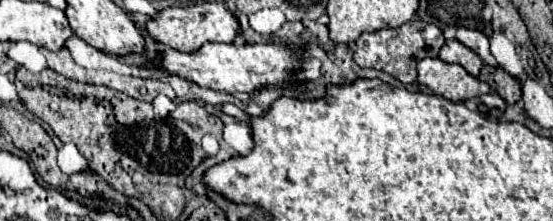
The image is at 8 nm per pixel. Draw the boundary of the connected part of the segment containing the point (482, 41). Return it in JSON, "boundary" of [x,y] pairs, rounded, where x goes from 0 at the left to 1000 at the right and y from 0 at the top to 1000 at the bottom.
{"boundary":[[[832,122],[828,149],[825,149],[825,176],[832,195],[839,195],[843,213],[850,213],[861,249],[868,249],[868,267],[879,285],[879,294],[890,294],[890,303],[901,303],[897,294],[897,267],[890,258],[886,222],[882,222],[882,167],[861,131],[843,131],[843,122]]]}

